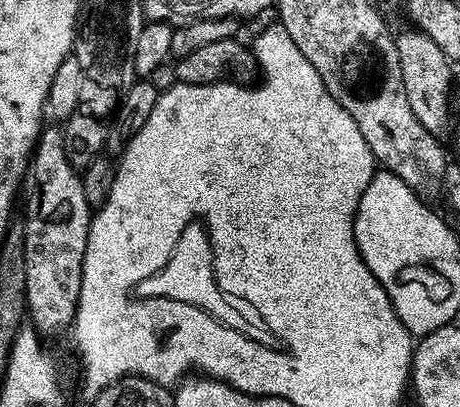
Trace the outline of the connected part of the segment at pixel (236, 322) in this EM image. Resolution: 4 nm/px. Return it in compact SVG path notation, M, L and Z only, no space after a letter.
M193 220L190 224L186 224L186 228L182 228L182 236L178 236L178 244L174 244L174 252L166 260L164 267L143 278L134 287L134 294L137 299L167 300L202 308L202 312L214 315L222 324L242 332L245 338L254 340L263 346L275 347L277 345L278 339L271 328L259 320L248 322L247 316L236 307L239 305L217 284L212 263L212 241L208 239L208 227L203 221Z

